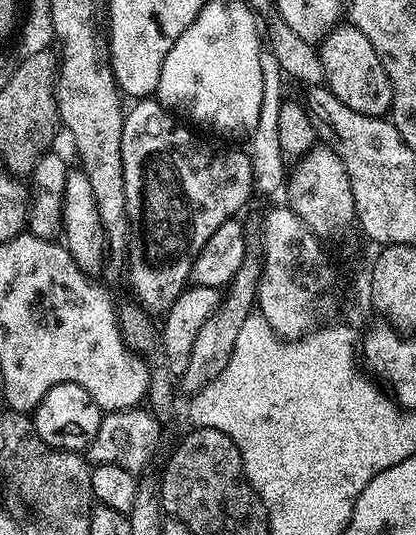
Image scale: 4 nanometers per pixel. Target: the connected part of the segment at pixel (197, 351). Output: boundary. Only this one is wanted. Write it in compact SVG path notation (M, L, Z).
M253 262L244 263L238 270L237 276L222 297L220 305L213 317L201 326L201 331L194 337L190 348L190 358L187 361L185 372L178 375L177 390L180 395L194 396L205 384L209 384L221 374L222 369L229 364L233 347L237 342L238 333L245 324L249 314L254 311L259 287L259 266Z

